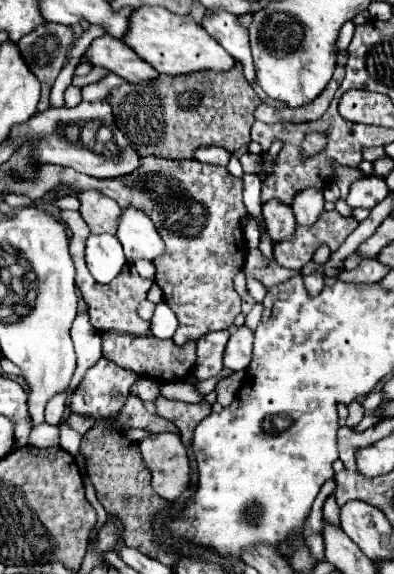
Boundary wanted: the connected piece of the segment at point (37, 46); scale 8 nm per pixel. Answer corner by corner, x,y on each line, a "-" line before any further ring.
44,22
18,40
20,52
30,66
30,70
42,82
42,98
38,108
41,112
50,108
50,90
68,60
70,44
74,42
74,32
70,26

